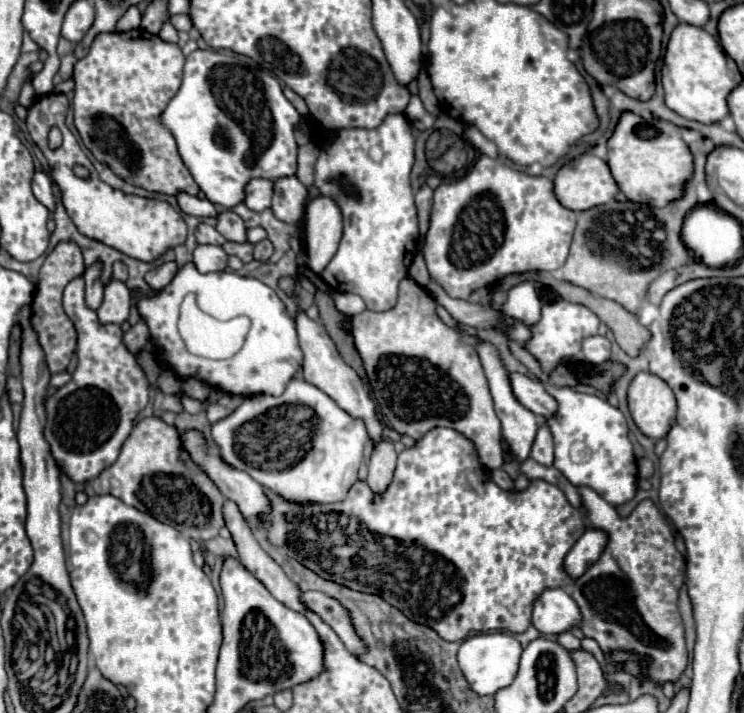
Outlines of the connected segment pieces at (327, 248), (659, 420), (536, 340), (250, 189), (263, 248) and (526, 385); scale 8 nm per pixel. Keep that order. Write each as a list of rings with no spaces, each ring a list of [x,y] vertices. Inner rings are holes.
[[[318,196],[308,204],[306,212],[306,252],[308,266],[320,274],[338,250],[342,238],[342,210],[328,198]]]
[[[640,372],[628,388],[628,406],[636,426],[648,438],[666,438],[676,420],[676,400],[670,386],[650,374]]]
[[[564,302],[564,306],[542,306],[540,320],[530,326],[532,338],[524,344],[524,348],[540,362],[542,372],[550,376],[564,358],[572,358],[580,352],[582,342],[586,338],[598,334],[598,326],[600,326],[598,316],[586,306],[572,302]]]
[[[254,178],[248,186],[246,186],[246,200],[244,204],[254,210],[254,212],[262,212],[266,208],[270,208],[272,204],[272,194],[274,194],[274,182],[272,180],[264,180],[264,178]]]
[[[262,240],[262,242],[258,242],[258,244],[254,246],[254,260],[258,260],[258,262],[268,262],[268,258],[272,256],[272,252],[274,252],[274,248],[272,248],[270,240]]]
[[[510,374],[512,380],[512,388],[514,388],[514,396],[518,398],[518,402],[522,406],[526,406],[530,412],[534,412],[538,418],[552,418],[558,410],[558,402],[554,396],[550,396],[546,392],[546,388],[524,376],[524,374]]]

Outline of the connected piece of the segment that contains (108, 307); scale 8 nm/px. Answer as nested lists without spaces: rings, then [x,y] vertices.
[[[110,280],[104,290],[104,302],[96,312],[102,324],[124,324],[130,316],[130,290],[126,284]]]

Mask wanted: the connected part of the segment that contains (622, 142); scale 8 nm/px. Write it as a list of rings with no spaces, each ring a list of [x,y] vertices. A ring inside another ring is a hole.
[[[624,112],[608,140],[608,166],[628,200],[662,208],[682,198],[684,186],[694,172],[694,156],[676,124],[666,120],[650,124],[638,114]]]

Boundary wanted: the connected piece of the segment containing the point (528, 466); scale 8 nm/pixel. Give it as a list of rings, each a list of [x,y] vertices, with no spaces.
[[[528,458],[526,462],[522,462],[520,470],[522,470],[522,474],[526,474],[530,480],[542,480],[542,478],[544,478],[542,466],[540,466],[538,462],[534,462],[532,458]]]

